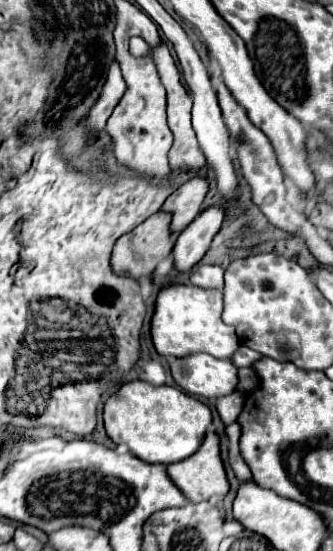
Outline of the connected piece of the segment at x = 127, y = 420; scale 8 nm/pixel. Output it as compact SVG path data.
M130 381L114 393L104 405L104 427L116 448L112 451L124 455L132 453L146 463L178 463L192 457L212 423L212 411L196 397L178 387L156 387L146 381Z

